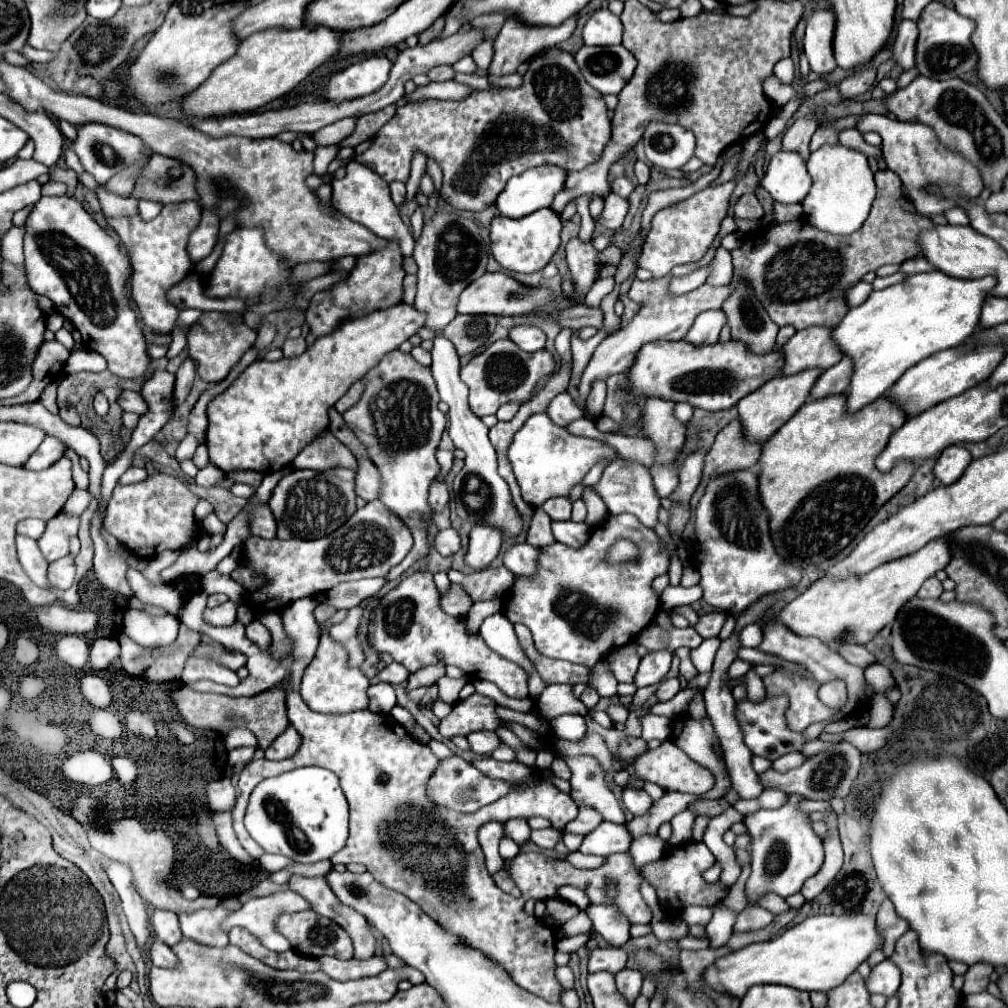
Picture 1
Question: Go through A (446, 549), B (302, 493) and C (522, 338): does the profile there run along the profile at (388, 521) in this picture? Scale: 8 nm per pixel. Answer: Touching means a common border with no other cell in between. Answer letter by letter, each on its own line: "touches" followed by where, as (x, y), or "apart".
A: apart
B: touches (316, 538)
C: apart

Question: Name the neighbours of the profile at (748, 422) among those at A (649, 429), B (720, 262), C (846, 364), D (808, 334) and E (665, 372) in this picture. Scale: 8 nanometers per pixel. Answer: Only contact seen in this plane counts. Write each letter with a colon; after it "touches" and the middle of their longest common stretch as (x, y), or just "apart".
A: apart
B: apart
C: touches (814, 383)
D: touches (802, 370)
E: touches (757, 388)

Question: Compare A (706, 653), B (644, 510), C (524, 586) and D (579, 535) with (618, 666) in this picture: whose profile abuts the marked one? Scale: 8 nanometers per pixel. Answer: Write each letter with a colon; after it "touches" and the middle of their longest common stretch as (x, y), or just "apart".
A: apart
B: apart
C: touches (620, 647)
D: apart

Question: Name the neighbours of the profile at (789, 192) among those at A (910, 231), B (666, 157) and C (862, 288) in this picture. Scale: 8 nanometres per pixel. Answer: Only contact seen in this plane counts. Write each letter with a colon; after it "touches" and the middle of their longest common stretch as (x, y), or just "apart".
A: apart
B: apart
C: apart

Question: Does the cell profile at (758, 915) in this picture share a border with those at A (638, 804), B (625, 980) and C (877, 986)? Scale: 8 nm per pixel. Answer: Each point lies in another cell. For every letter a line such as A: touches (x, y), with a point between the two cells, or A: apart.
A: apart
B: apart
C: apart

